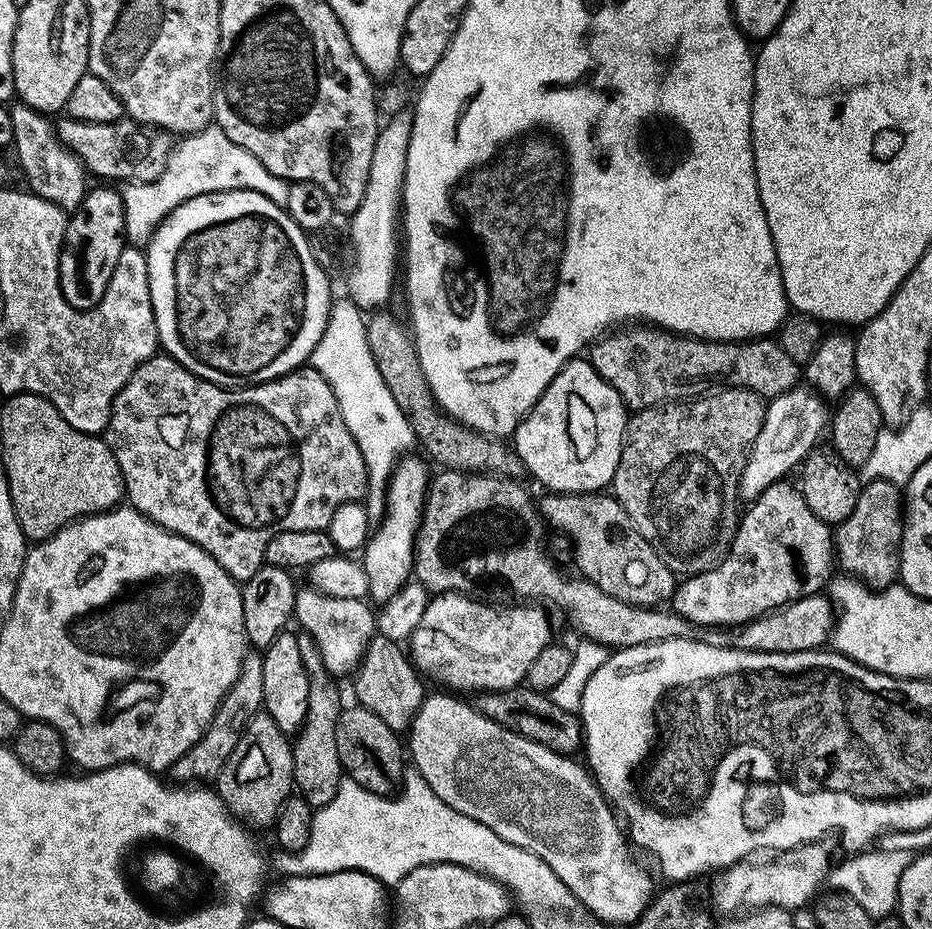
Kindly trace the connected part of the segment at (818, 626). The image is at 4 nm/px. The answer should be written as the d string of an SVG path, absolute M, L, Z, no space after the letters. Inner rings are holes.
M813 594L794 600L775 612L768 612L752 620L749 624L737 627L735 631L712 630L707 633L713 649L724 650L731 645L741 652L773 652L774 654L794 654L795 652L814 652L829 643L834 627L834 606L827 598ZM733 635L733 636L732 636ZM732 640L732 644L730 643Z

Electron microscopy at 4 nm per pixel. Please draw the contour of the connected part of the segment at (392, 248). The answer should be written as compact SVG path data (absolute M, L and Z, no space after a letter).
M405 106L391 117L389 124L385 123L381 127L380 132L376 136L376 145L374 146L374 158L370 158L370 178L366 182L366 194L362 194L362 202L358 206L356 212L351 213L350 220L352 225L348 228L348 236L352 239L352 248L356 251L356 269L348 276L348 292L346 292L347 299L353 300L361 308L361 310L380 310L385 307L384 304L392 296L392 287L397 287L398 284L398 207L402 196L402 189L404 187L404 171L406 170L406 154L408 153L408 143L410 142L410 134L412 133L412 113L411 107Z

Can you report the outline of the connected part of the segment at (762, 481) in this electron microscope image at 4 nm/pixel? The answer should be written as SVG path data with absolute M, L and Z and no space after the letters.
M804 386L792 388L786 394L771 397L764 410L762 430L754 442L752 452L740 479L739 495L751 502L777 480L783 480L795 468L799 469L817 447L820 435L830 424L830 408L821 397Z

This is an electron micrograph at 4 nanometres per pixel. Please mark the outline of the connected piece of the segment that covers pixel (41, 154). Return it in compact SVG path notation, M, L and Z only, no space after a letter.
M16 102L10 108L13 120L13 138L11 147L16 148L16 160L20 163L20 168L24 171L24 176L28 179L27 187L34 195L40 196L46 202L65 210L75 210L79 207L83 198L90 189L89 173L84 171L84 163L72 153L68 147L58 138L56 124L53 123L45 113L34 110L30 106Z

